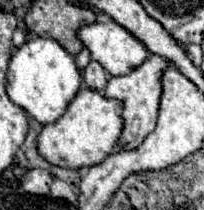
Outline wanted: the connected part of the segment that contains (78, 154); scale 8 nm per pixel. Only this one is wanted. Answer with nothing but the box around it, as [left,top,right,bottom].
[38,88,124,168]

